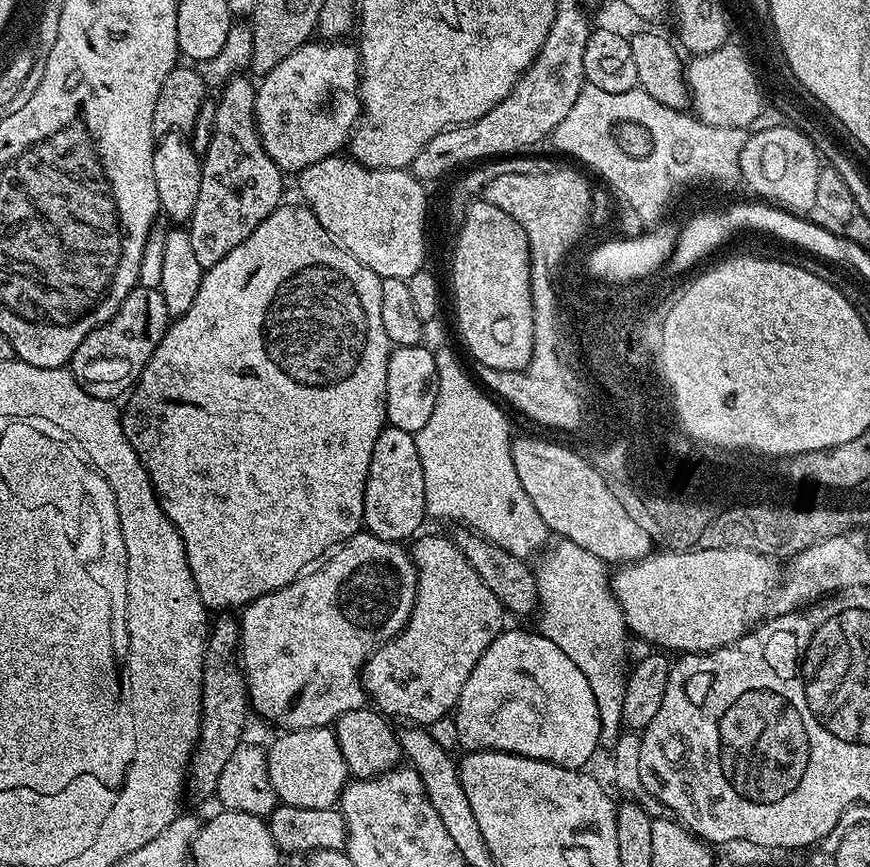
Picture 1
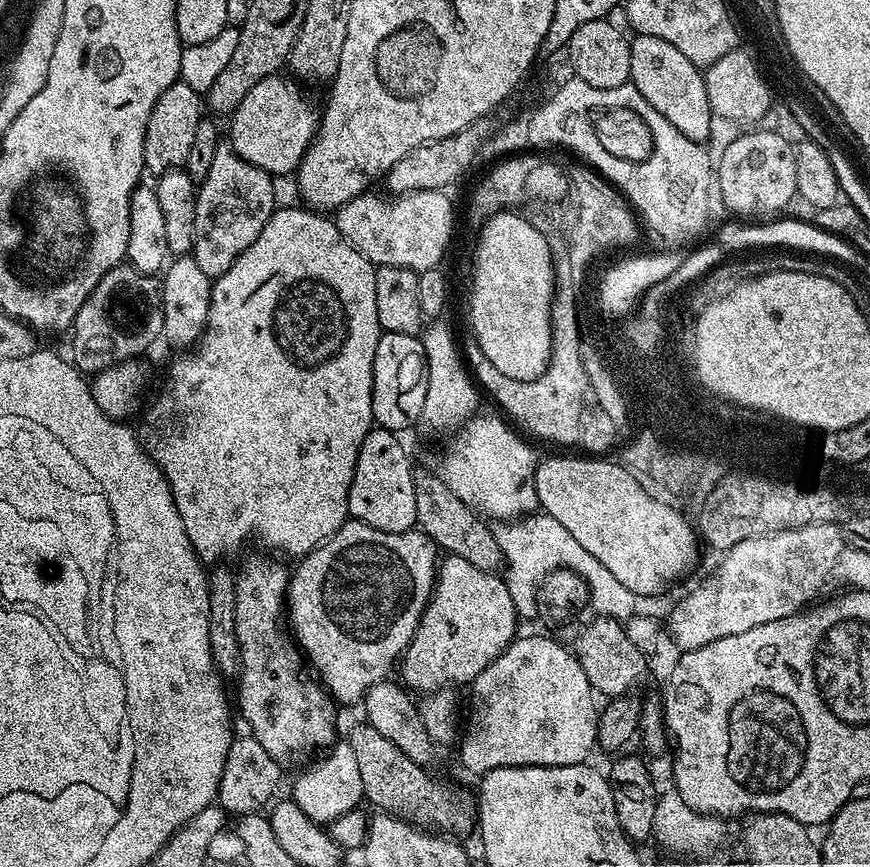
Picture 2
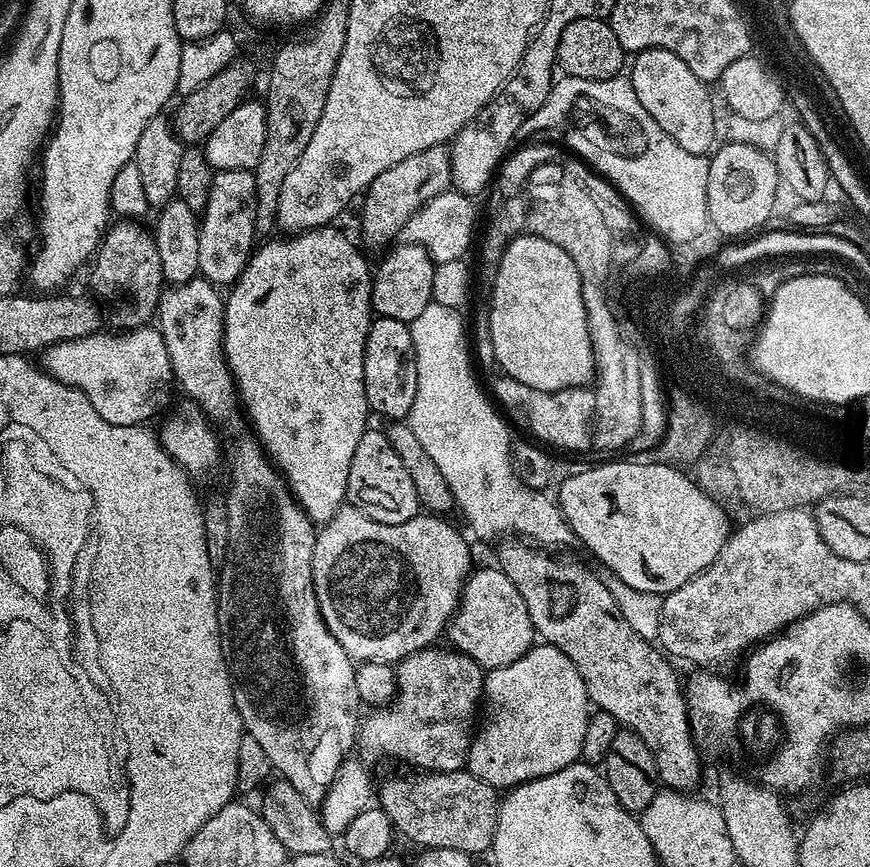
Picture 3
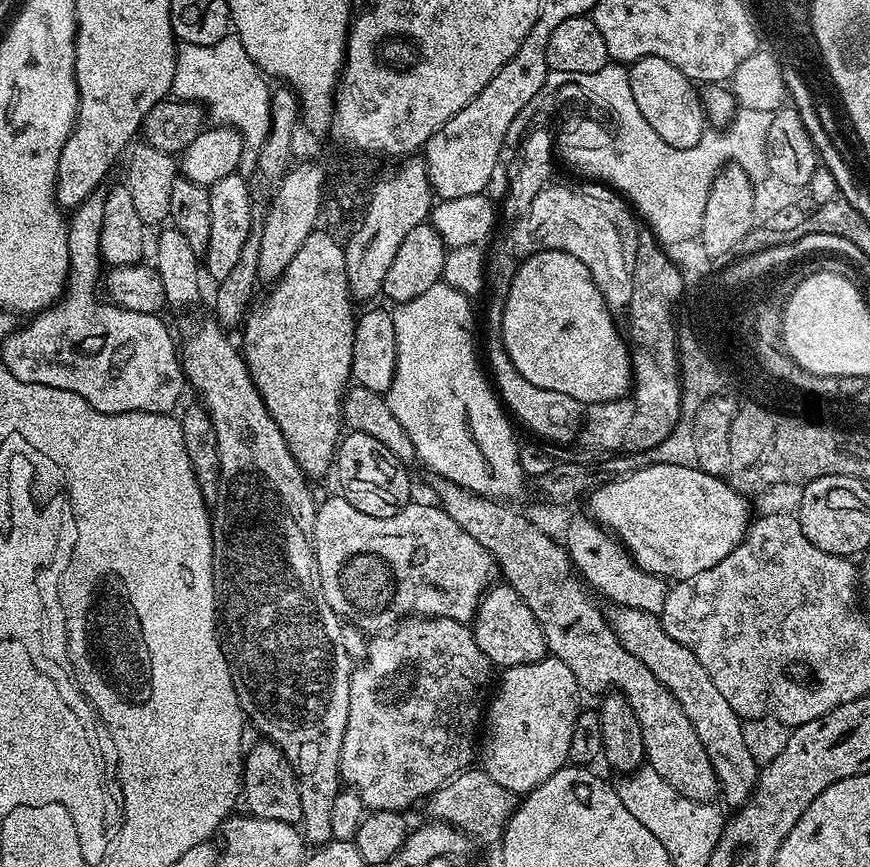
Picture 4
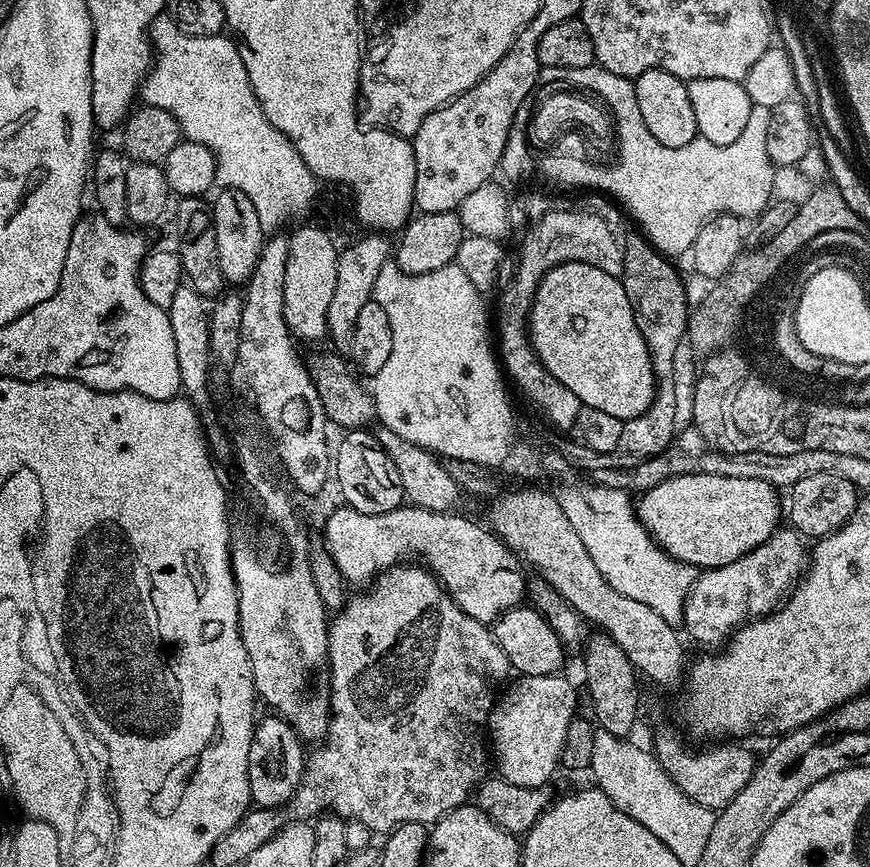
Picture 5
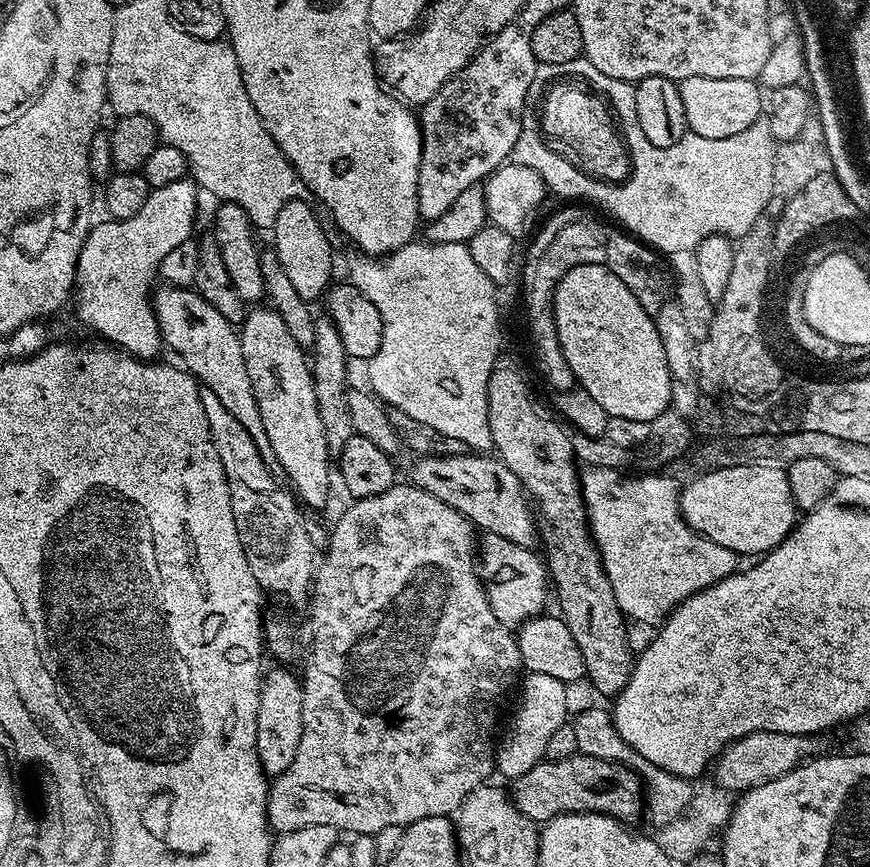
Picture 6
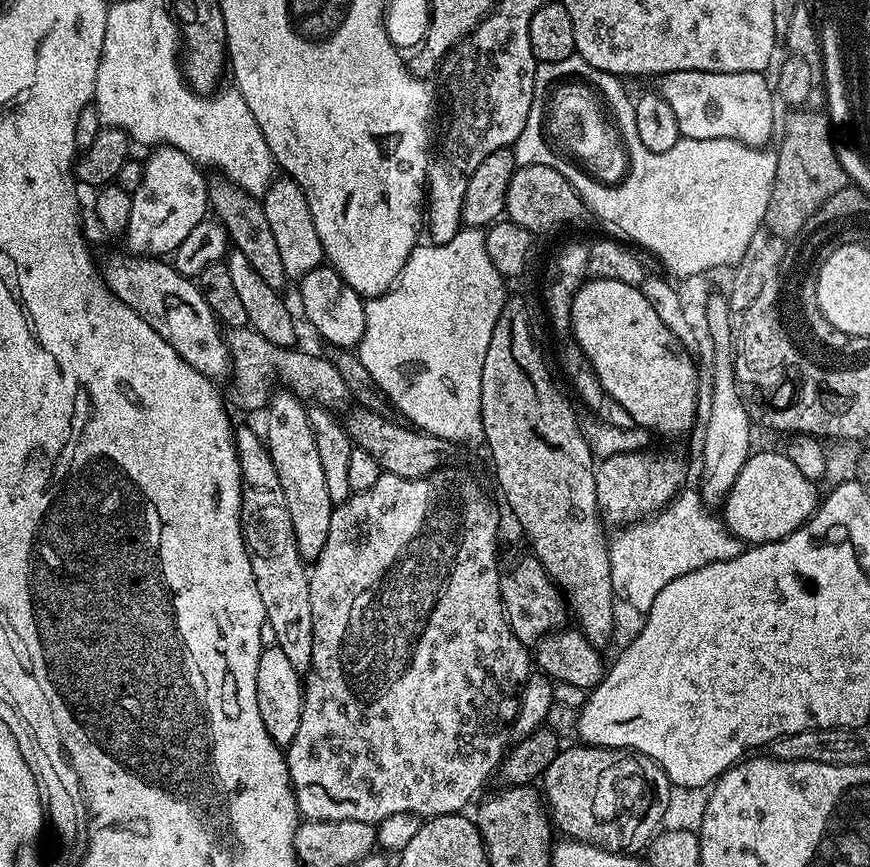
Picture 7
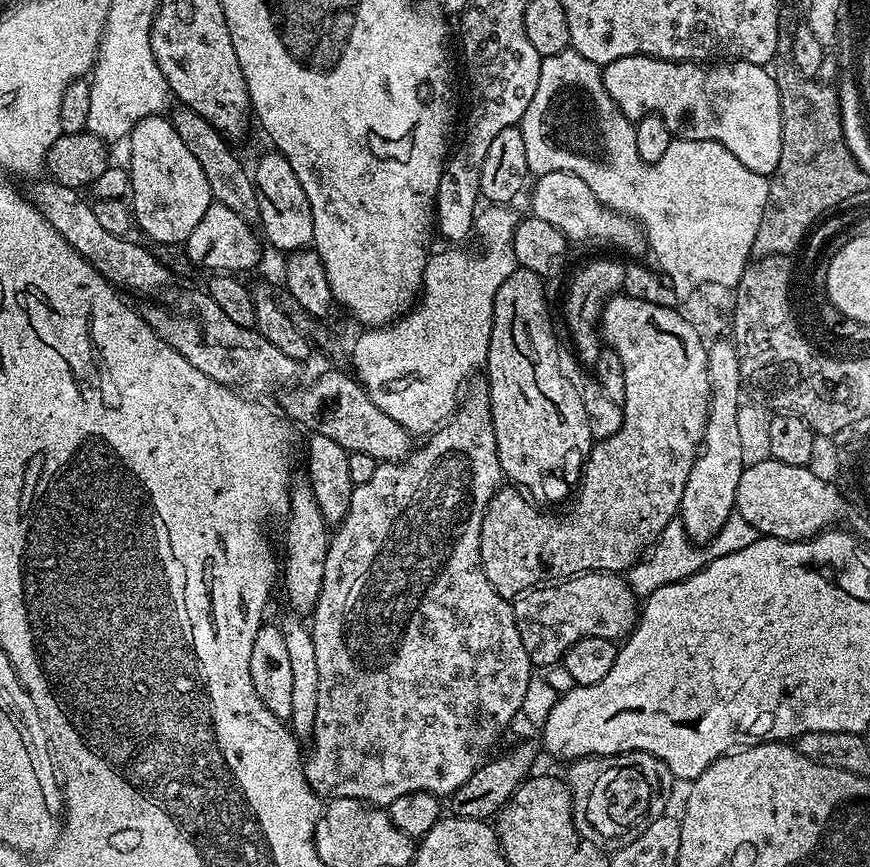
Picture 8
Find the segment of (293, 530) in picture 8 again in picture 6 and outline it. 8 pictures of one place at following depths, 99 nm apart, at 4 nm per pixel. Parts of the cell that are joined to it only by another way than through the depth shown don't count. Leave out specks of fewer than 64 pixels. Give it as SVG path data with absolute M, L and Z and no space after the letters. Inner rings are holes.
M256 306L247 313L244 323L239 325L242 358L246 358L246 374L250 374L250 382L254 386L254 398L258 402L258 414L262 414L262 426L266 426L266 438L270 438L270 446L274 446L274 454L278 454L278 462L282 462L282 470L286 470L286 478L297 501L305 509L320 508L328 500L328 491L334 484L334 468L328 465L330 453L326 446L326 434L322 430L322 417L318 414L318 398L314 398L314 382L309 357L305 349L300 347L294 338L290 338L290 330L286 330L286 322L271 306Z

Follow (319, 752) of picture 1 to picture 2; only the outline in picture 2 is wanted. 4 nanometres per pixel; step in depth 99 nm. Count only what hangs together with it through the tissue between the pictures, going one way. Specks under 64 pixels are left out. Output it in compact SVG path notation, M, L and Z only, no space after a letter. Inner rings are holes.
M346 742L333 743L316 759L311 761L312 768L306 769L293 782L290 799L298 806L298 810L302 810L302 814L306 814L306 818L310 818L315 824L328 826L332 821L342 818L342 814L361 807L364 800L362 774L358 770L358 757Z

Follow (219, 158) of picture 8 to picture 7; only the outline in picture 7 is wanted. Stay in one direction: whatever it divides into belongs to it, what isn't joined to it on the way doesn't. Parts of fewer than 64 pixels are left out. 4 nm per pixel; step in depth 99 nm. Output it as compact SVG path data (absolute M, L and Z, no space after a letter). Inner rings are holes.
M219 174L213 177L208 180L208 203L215 219L219 220L228 231L228 239L234 245L235 251L246 254L250 266L258 270L266 286L277 290L283 289L283 284L289 283L290 277L286 274L286 266L282 266L278 242L270 230L270 222L266 218L263 203L226 177Z

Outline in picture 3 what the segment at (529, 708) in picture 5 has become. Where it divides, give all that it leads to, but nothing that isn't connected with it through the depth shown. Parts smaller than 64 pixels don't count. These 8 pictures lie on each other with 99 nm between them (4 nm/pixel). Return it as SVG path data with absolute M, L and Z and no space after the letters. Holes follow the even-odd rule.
M537 643L518 662L510 666L493 668L484 678L482 719L475 729L468 751L466 771L474 778L482 778L497 790L516 788L531 780L554 774L581 759L582 742L586 738L586 726L590 715L590 701L586 686L570 658L553 644Z

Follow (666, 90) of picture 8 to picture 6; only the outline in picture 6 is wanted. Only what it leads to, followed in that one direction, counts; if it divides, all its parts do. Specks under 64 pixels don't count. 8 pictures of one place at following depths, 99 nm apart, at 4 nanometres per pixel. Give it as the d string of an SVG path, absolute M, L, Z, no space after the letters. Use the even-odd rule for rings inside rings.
M686 78L679 81L682 108L686 110L688 132L702 138L730 138L742 134L755 120L761 119L760 92L756 80L746 78Z

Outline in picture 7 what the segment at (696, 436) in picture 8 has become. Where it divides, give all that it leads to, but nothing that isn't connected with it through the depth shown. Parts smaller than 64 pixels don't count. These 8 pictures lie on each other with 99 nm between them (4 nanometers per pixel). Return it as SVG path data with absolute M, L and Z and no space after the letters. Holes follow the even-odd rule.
M586 279L573 299L571 339L575 341L575 344L581 348L586 358L592 363L594 370L597 372L598 381L604 387L605 397L621 404L627 413L630 414L630 417L633 418L636 426L652 434L655 434L655 432L665 432L668 436L676 436L679 432L686 431L695 422L696 399L700 396L700 376L696 373L696 368L692 365L691 358L684 353L687 351L682 347L680 341L677 340L675 334L667 328L665 322L662 322L662 319L658 318L657 311L650 306L650 302L643 296L639 287L616 280ZM650 451L620 453L595 465L596 507L609 525L647 520L661 512L685 487L683 462L676 456L655 456Z

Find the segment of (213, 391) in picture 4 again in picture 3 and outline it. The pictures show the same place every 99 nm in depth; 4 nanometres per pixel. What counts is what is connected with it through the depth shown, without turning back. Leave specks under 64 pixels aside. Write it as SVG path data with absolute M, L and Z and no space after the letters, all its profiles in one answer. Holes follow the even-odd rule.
M203 278L165 287L160 294L158 327L166 342L166 354L170 354L172 375L179 391L181 388L217 429L236 432L240 420L242 424L242 405L224 357L224 300L220 292L217 285ZM251 435L240 436L236 440L236 445L232 448L232 453L227 453L226 464L228 460L228 496L224 500L224 505L228 511L228 529L230 530L230 538L228 539L228 559L224 561L222 567L218 572L218 622L220 623L220 645L224 648L224 659L228 662L228 674L232 678L232 693L234 694L234 702L236 703L236 709L240 715L240 722L243 728L243 731L250 738L254 738L255 741L262 746L262 749L266 752L266 758L269 760L271 767L275 769L278 773L279 779L290 782L290 786L294 786L294 790L298 790L298 794L302 794L302 798L306 798L308 805L314 809L319 809L321 802L326 798L326 794L330 790L330 786L334 782L334 778L338 774L338 770L342 766L342 762L349 755L348 752L351 748L354 748L354 745L358 740L358 716L356 720L356 707L361 707L362 701L360 695L358 694L358 686L356 685L356 670L357 665L352 659L346 654L346 650L342 650L342 646L334 634L330 634L330 630L324 624L324 619L320 613L320 607L316 601L316 591L312 585L312 555L314 554L314 546L316 545L316 533L317 529L314 527L311 520L308 519L308 515L300 509L299 504L297 504L295 497L292 496L292 492L288 489L287 484L284 482L283 476L280 474L280 469L276 467L275 464L268 458L266 455L261 443L259 440L253 438Z

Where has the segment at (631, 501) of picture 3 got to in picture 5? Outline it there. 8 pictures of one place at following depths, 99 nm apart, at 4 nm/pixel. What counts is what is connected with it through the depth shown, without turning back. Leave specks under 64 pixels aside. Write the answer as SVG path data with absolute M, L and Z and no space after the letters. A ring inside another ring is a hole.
M690 473L685 476L672 477L662 482L660 485L654 486L639 497L638 515L642 523L648 527L652 537L656 539L657 544L671 554L675 560L681 560L687 564L696 565L697 569L707 570L726 566L728 563L734 562L738 558L742 558L750 550L754 550L758 546L762 546L762 542L766 542L766 538L770 538L781 527L780 512L782 516L782 504L780 508L780 496L778 488L768 481L760 481L758 478L738 478L738 477L722 477L718 474Z

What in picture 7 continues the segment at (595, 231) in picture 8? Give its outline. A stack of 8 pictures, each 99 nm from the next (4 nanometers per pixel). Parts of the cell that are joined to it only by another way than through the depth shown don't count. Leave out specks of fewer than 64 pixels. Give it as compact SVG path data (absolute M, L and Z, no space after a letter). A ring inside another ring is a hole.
M537 164L517 167L506 190L504 207L507 219L533 234L552 232L563 224L572 224L586 212L582 198L576 193L574 186L570 186L570 182L566 182L562 174L558 174L558 170L550 170L550 166Z

